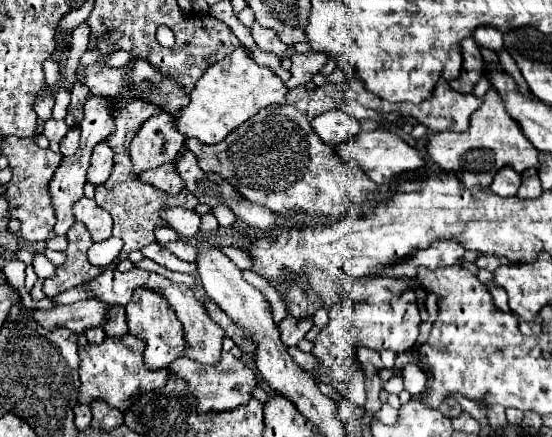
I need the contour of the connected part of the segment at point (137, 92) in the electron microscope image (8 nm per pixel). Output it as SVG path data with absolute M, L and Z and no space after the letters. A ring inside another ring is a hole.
M133 62L131 66L125 68L109 68L109 66L79 66L77 68L77 80L81 84L85 84L89 88L91 94L99 94L99 96L125 96L125 98L145 98L157 106L161 106L165 112L169 112L171 116L179 114L179 110L183 106L187 106L189 96L179 90L179 86L175 84L175 80L163 76L159 70L155 70L149 62Z

